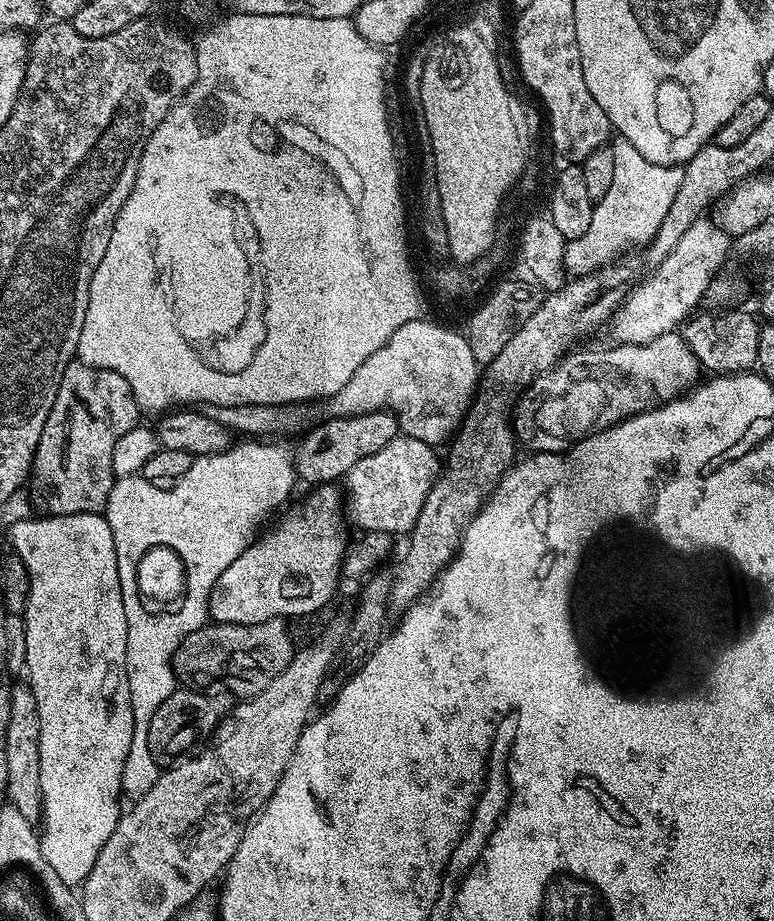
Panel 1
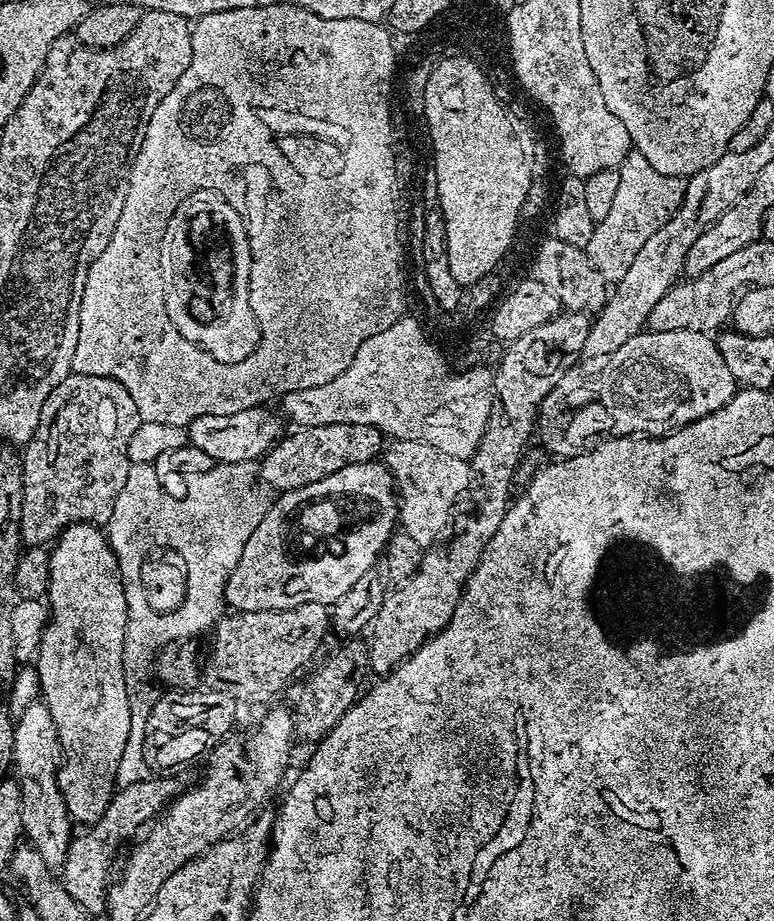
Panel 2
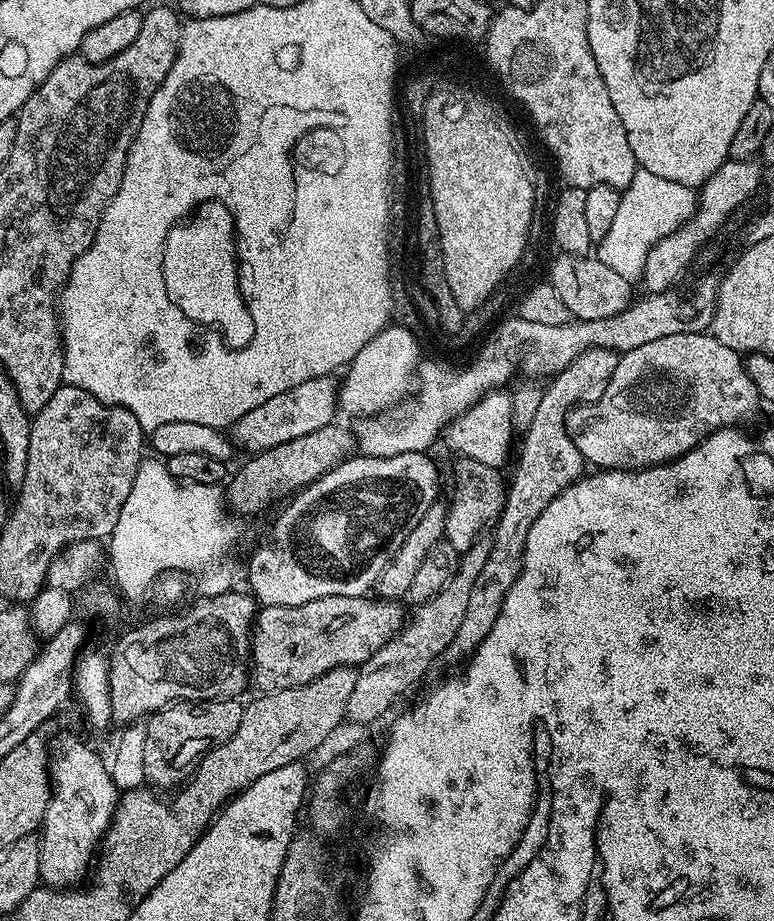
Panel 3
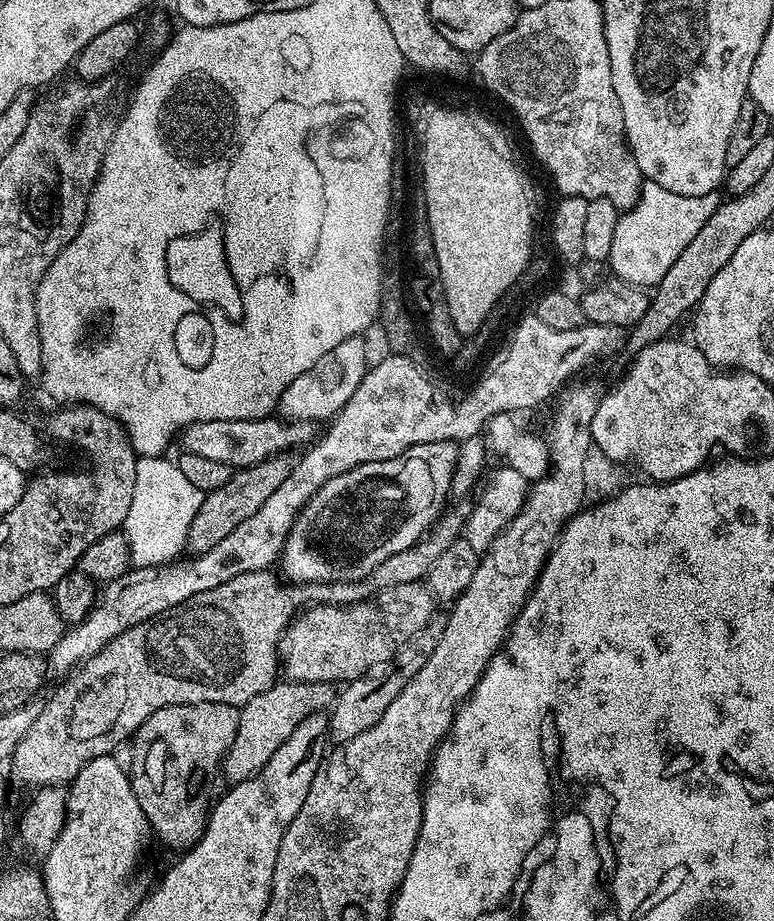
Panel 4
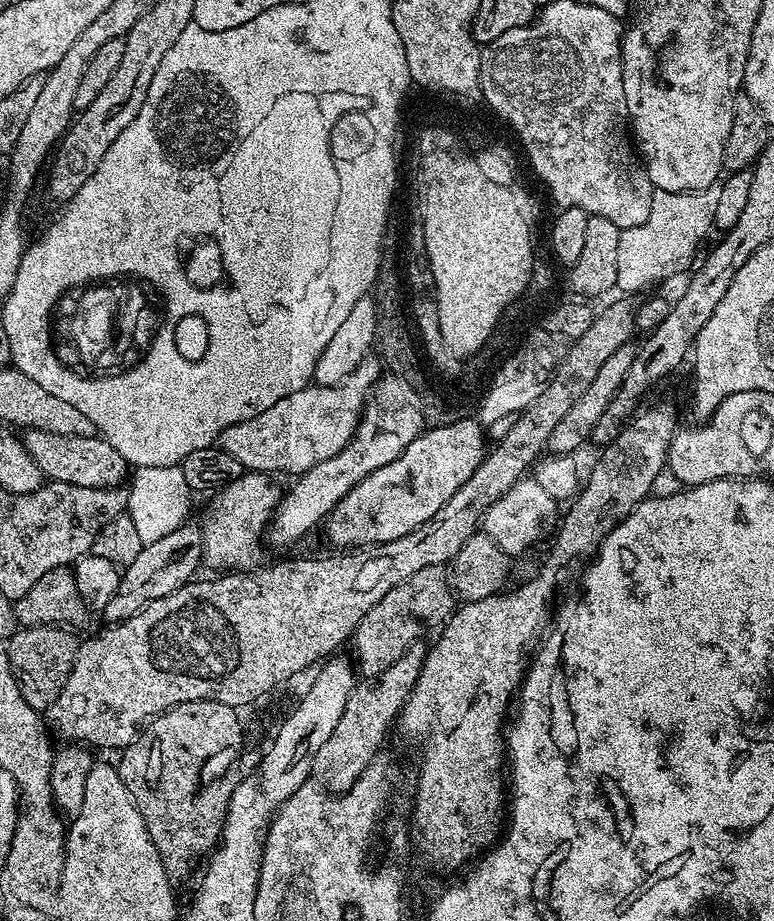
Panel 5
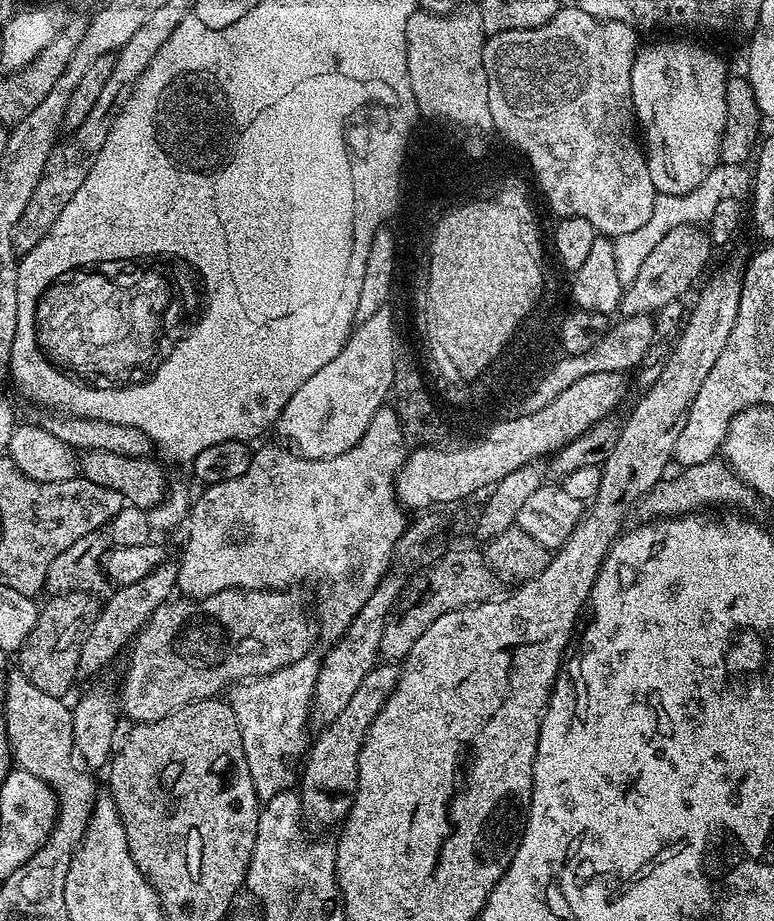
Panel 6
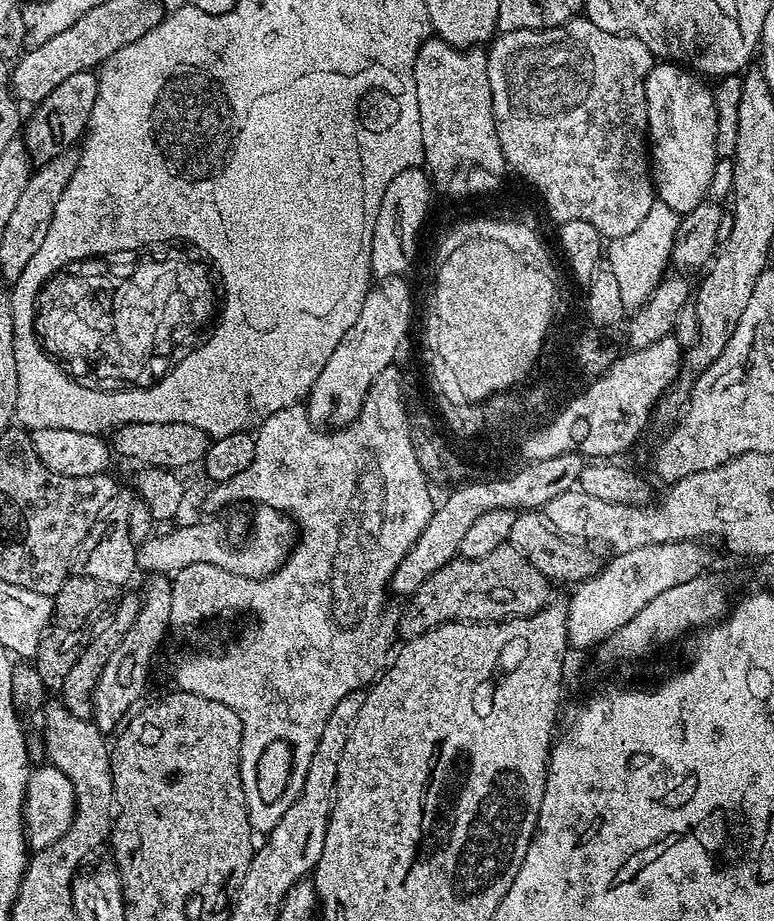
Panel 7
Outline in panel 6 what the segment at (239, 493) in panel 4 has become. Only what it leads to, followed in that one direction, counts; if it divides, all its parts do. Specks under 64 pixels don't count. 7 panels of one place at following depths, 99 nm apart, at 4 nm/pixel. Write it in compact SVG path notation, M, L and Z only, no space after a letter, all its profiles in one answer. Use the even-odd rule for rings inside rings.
M165 562L150 570L146 578L138 578L138 582L130 582L130 586L117 587L116 593L108 601L100 604L100 613L96 615L94 626L90 626L90 634L86 634L86 642L82 642L82 650L78 654L77 677L84 678L102 671L120 651L123 653L140 627L152 617L154 610L158 610L158 606L173 599L177 591L177 578L176 564Z

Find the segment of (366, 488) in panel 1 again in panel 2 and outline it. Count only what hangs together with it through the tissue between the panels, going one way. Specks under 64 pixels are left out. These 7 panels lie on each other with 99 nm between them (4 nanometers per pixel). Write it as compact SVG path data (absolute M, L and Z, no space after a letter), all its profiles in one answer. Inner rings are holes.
M392 440L383 449L382 463L392 473L396 485L398 524L402 531L413 537L416 544L423 546L443 541L449 535L448 523L452 520L452 507L456 499L468 487L473 487L471 463L417 440Z

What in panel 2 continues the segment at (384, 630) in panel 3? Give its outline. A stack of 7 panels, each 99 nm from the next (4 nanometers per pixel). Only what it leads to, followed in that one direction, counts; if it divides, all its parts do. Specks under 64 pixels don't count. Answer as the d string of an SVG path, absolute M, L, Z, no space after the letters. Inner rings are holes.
M322 604L257 612L232 610L221 616L211 629L212 649L208 660L213 674L228 684L224 686L237 701L267 705L272 702L267 700L274 699L291 682L295 672L303 673L313 663L312 655L319 650L327 632L330 632L330 612Z

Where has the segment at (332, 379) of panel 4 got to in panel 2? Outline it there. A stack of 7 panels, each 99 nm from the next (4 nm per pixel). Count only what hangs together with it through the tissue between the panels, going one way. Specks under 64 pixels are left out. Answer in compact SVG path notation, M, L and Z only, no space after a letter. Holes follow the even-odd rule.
M257 406L237 412L202 414L187 421L188 443L198 446L198 450L205 454L210 454L210 458L218 464L247 464L259 461L286 432L285 421L270 409L268 406Z

